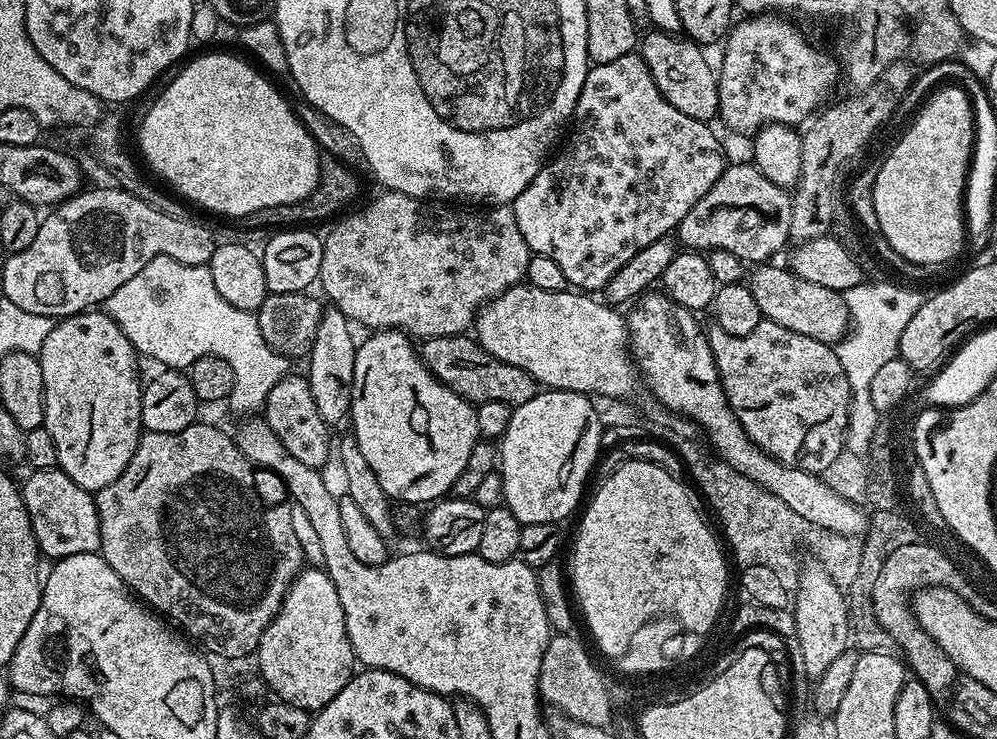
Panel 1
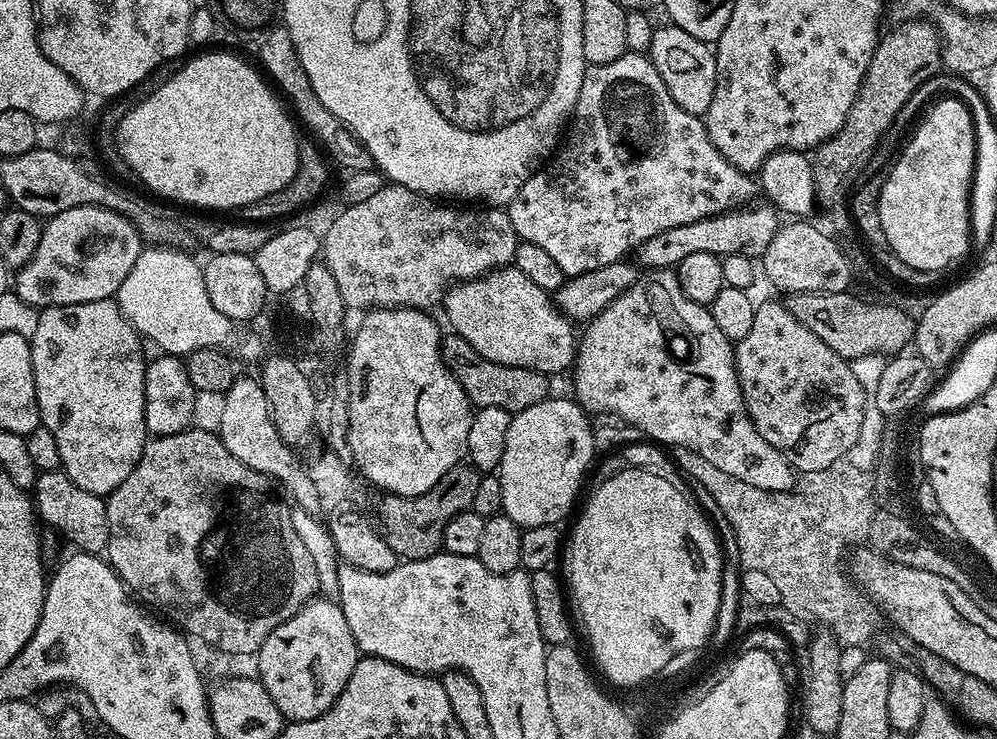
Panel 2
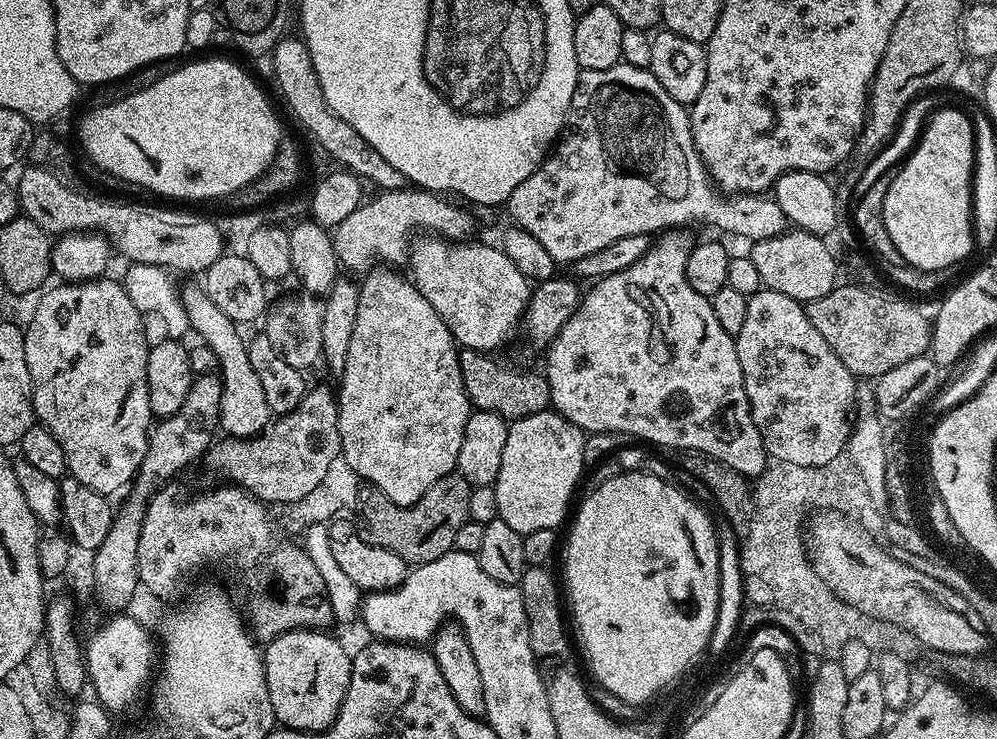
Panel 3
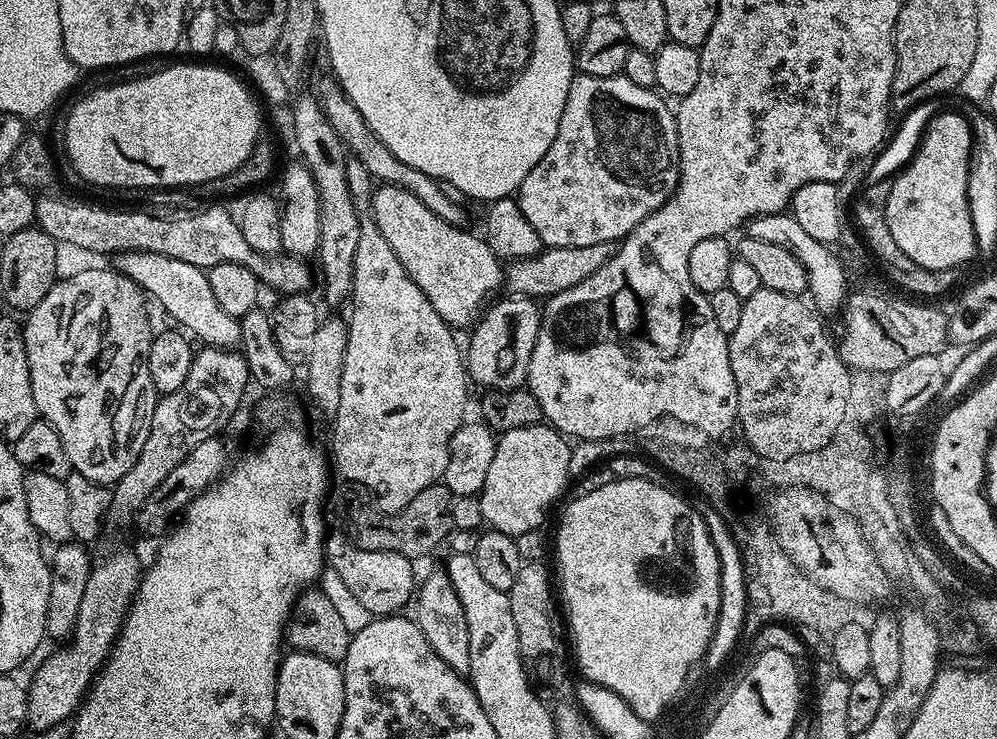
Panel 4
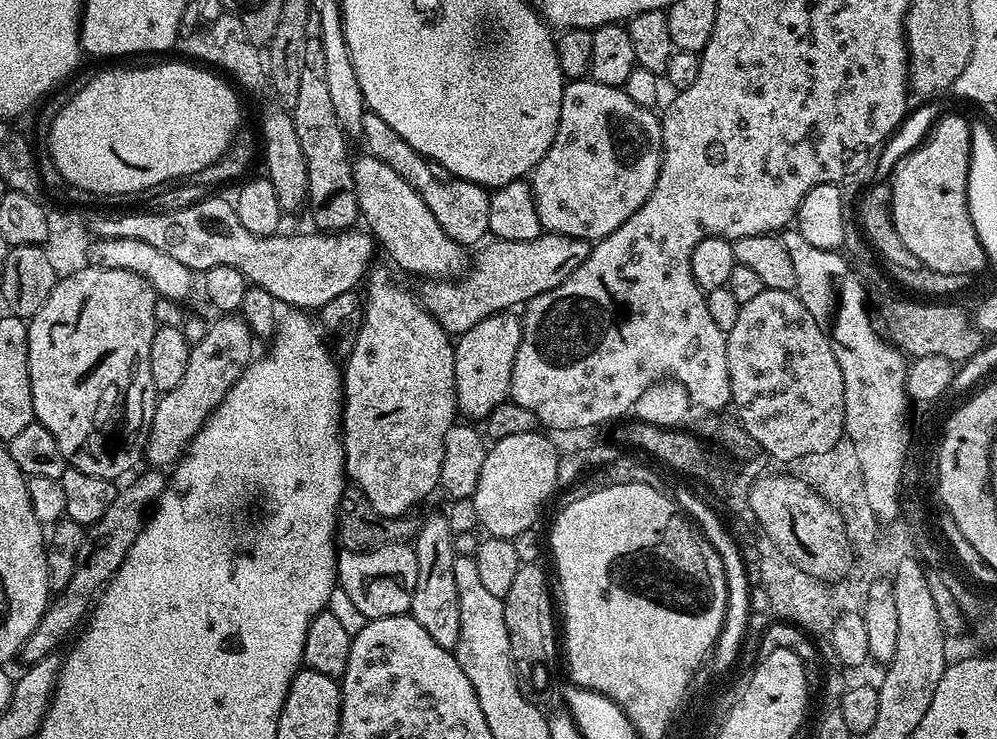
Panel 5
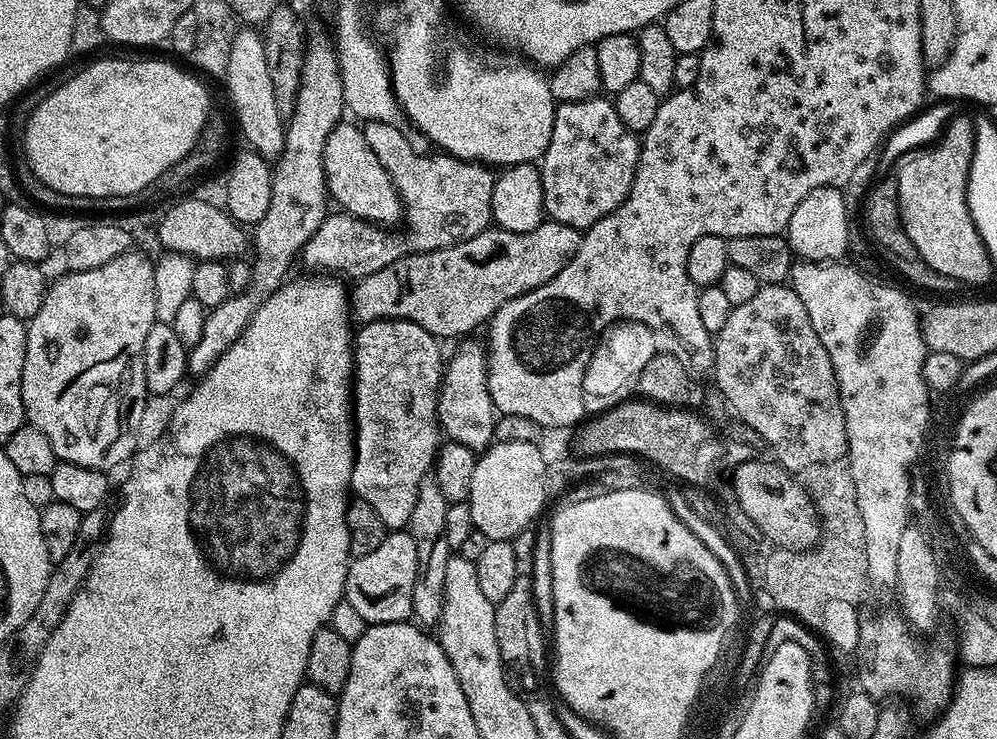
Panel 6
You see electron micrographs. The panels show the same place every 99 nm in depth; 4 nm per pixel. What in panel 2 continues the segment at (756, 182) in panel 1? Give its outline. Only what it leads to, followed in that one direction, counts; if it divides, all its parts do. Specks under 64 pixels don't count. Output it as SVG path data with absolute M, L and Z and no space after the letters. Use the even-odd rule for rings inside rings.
M760 203L755 206L737 206L729 211L719 212L716 216L702 218L698 222L686 222L686 226L662 230L654 234L654 238L646 238L646 242L634 249L635 263L646 270L672 270L682 262L682 258L687 258L690 254L714 254L723 258L743 252L745 256L763 257L766 246L770 246L782 220L771 204Z

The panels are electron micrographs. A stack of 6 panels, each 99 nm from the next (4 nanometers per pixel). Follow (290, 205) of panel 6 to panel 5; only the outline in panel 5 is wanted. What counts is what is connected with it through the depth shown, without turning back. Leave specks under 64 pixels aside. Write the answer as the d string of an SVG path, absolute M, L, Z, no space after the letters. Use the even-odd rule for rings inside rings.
M224 314L220 320L209 323L202 342L191 345L186 362L186 374L174 390L163 393L157 399L152 423L146 428L146 443L143 459L149 460L151 467L164 470L175 465L188 450L189 444L198 434L198 430L207 422L212 411L219 406L222 398L234 386L245 368L252 363L252 343L254 337L248 325L236 314Z

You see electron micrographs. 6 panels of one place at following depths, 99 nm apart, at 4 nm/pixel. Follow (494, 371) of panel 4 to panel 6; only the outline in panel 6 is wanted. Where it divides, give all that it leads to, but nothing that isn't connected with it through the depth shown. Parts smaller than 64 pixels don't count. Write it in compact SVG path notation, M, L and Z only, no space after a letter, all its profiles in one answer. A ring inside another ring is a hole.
M474 338L459 341L456 350L445 363L436 416L441 431L448 440L460 442L480 452L493 441L496 411L489 392L487 349L481 341L478 343L472 339Z

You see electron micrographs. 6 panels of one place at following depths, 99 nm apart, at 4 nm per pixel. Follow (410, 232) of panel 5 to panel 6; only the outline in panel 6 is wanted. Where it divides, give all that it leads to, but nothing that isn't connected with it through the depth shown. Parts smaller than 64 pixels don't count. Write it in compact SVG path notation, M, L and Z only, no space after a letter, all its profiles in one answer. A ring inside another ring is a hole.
M337 124L328 133L324 143L324 177L328 183L328 195L335 203L337 200L349 216L370 220L381 226L396 226L402 220L402 205L392 176L386 166L378 162L378 154L370 150L370 142L366 142L363 127L352 124Z

